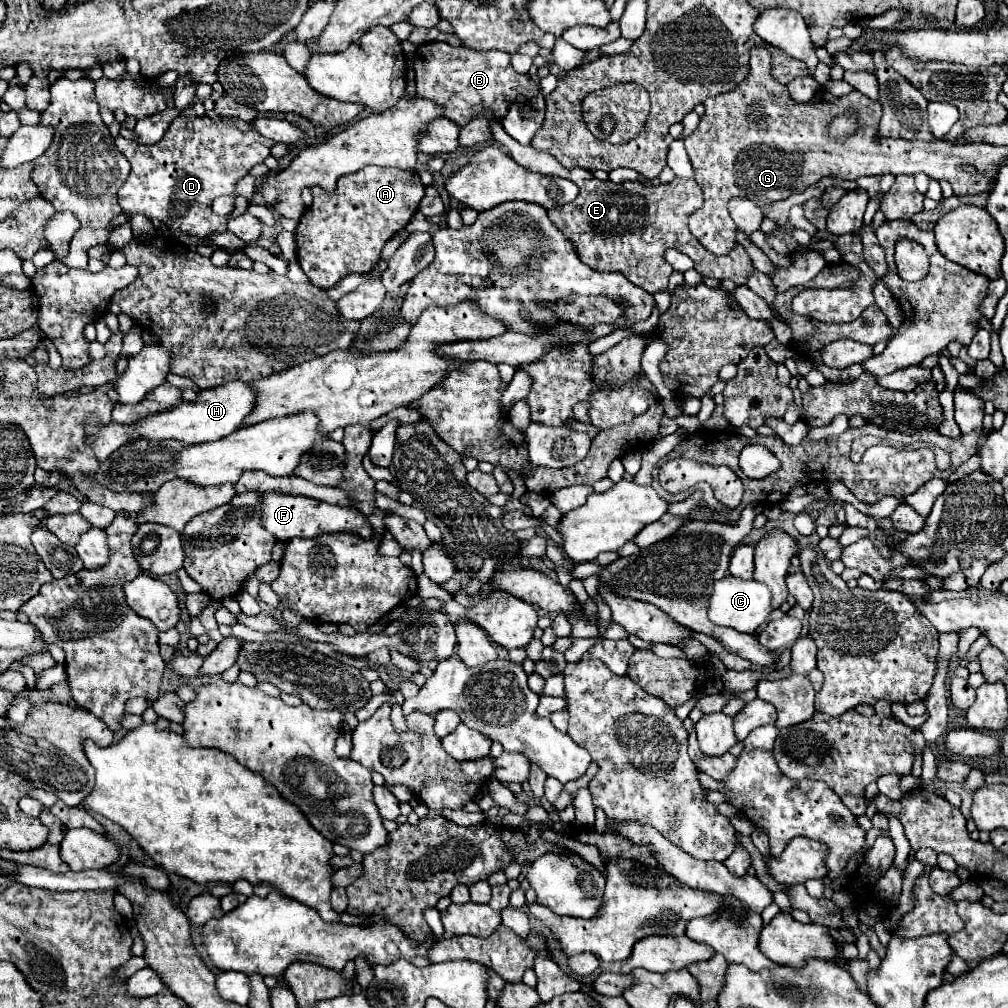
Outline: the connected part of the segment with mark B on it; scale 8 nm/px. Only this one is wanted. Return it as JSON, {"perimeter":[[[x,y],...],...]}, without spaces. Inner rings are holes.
{"perimeter":[[[439,41],[423,43],[415,53],[417,95],[431,101],[443,101],[443,105],[447,105],[445,117],[459,121],[461,127],[467,125],[467,121],[471,121],[475,113],[487,107],[493,109],[499,119],[503,119],[511,103],[515,103],[519,95],[533,97],[539,93],[539,85],[529,75],[517,73],[511,67],[509,57],[511,55],[501,53],[497,49],[475,51]]]}

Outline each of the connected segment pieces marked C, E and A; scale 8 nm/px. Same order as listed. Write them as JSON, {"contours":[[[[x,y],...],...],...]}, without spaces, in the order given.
{"contours":[[[[725,577],[723,581],[715,583],[715,589],[709,599],[709,619],[715,625],[727,625],[741,633],[755,633],[759,625],[763,625],[769,615],[775,611],[773,607],[773,593],[771,589],[761,581],[747,581],[737,577]]],[[[497,123],[493,125],[493,139],[499,141],[515,161],[531,171],[541,175],[559,175],[573,181],[579,187],[579,195],[575,201],[551,207],[549,219],[565,231],[565,235],[577,245],[579,259],[595,269],[595,271],[619,271],[633,285],[643,287],[647,293],[657,293],[667,289],[669,277],[673,268],[665,261],[665,251],[675,247],[677,251],[689,255],[695,261],[695,271],[703,277],[717,277],[717,279],[731,279],[735,285],[743,285],[753,271],[753,261],[743,245],[735,245],[729,255],[717,257],[707,253],[703,245],[691,237],[687,229],[687,219],[698,211],[704,203],[703,192],[695,179],[679,179],[675,177],[671,183],[661,185],[643,185],[639,181],[599,181],[591,175],[591,171],[573,167],[563,167],[551,153],[539,151],[533,147],[519,145],[513,137],[509,137],[503,127]]],[[[365,167],[363,171],[341,175],[337,181],[337,189],[333,195],[319,185],[311,187],[313,205],[303,213],[299,227],[295,231],[297,237],[297,259],[301,269],[305,271],[307,279],[321,289],[333,287],[349,273],[367,273],[367,269],[375,267],[375,261],[381,259],[381,251],[385,243],[405,229],[405,225],[415,215],[419,201],[425,195],[425,187],[419,181],[415,171],[395,171],[395,169],[381,169],[381,167]]]]}

